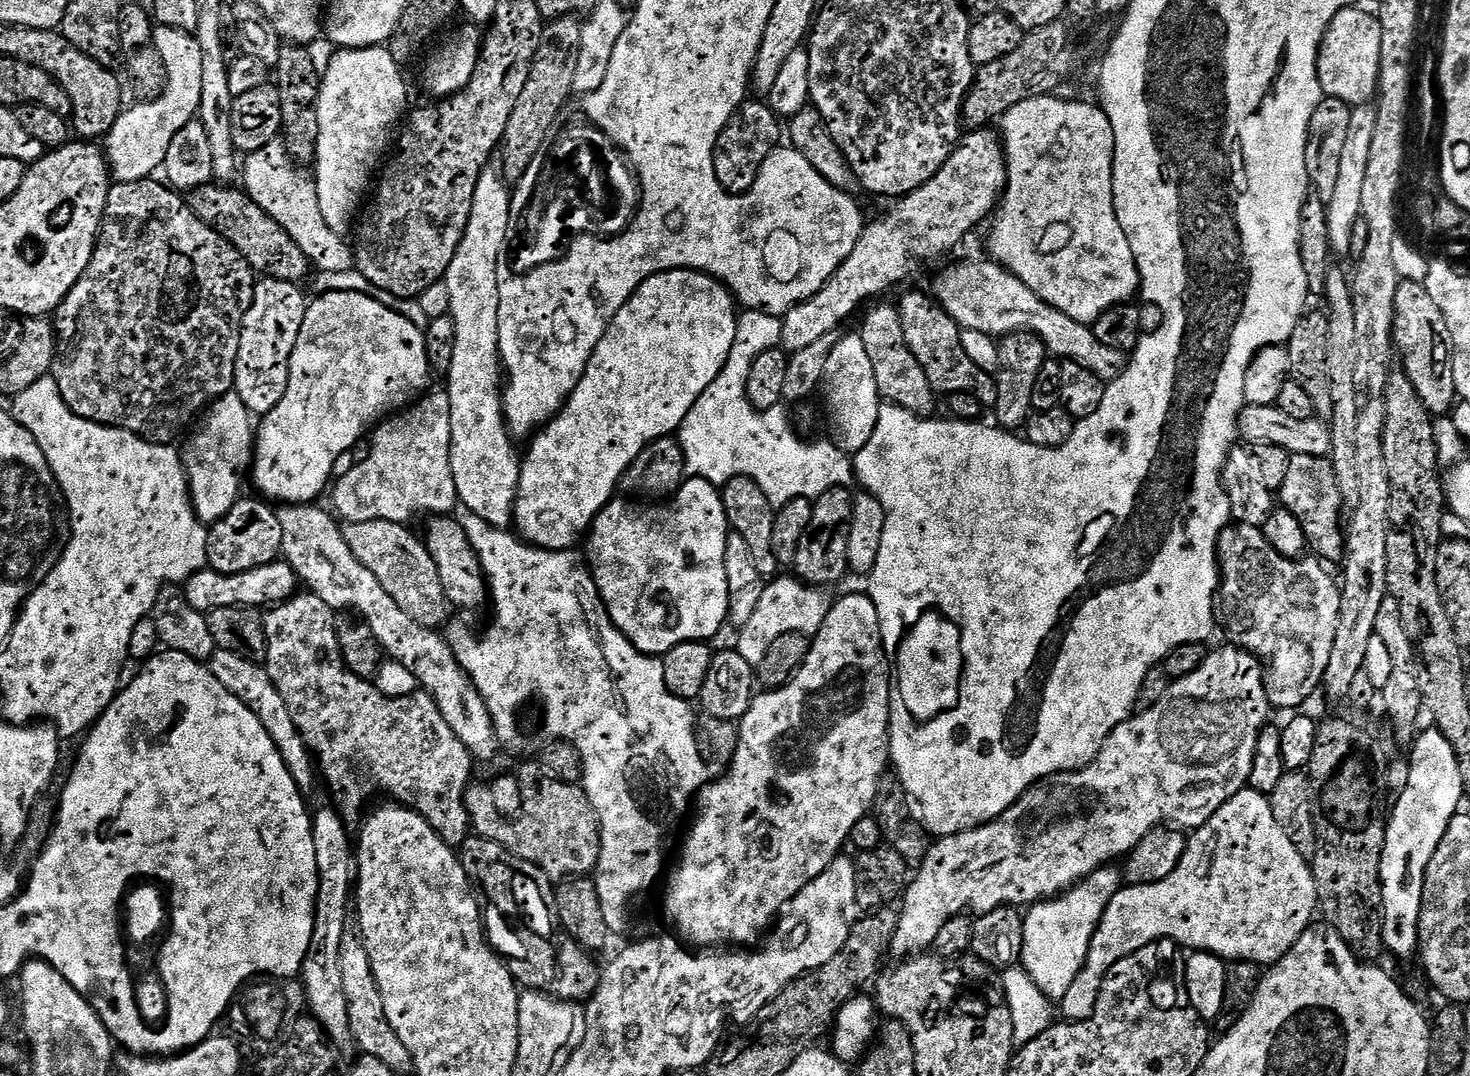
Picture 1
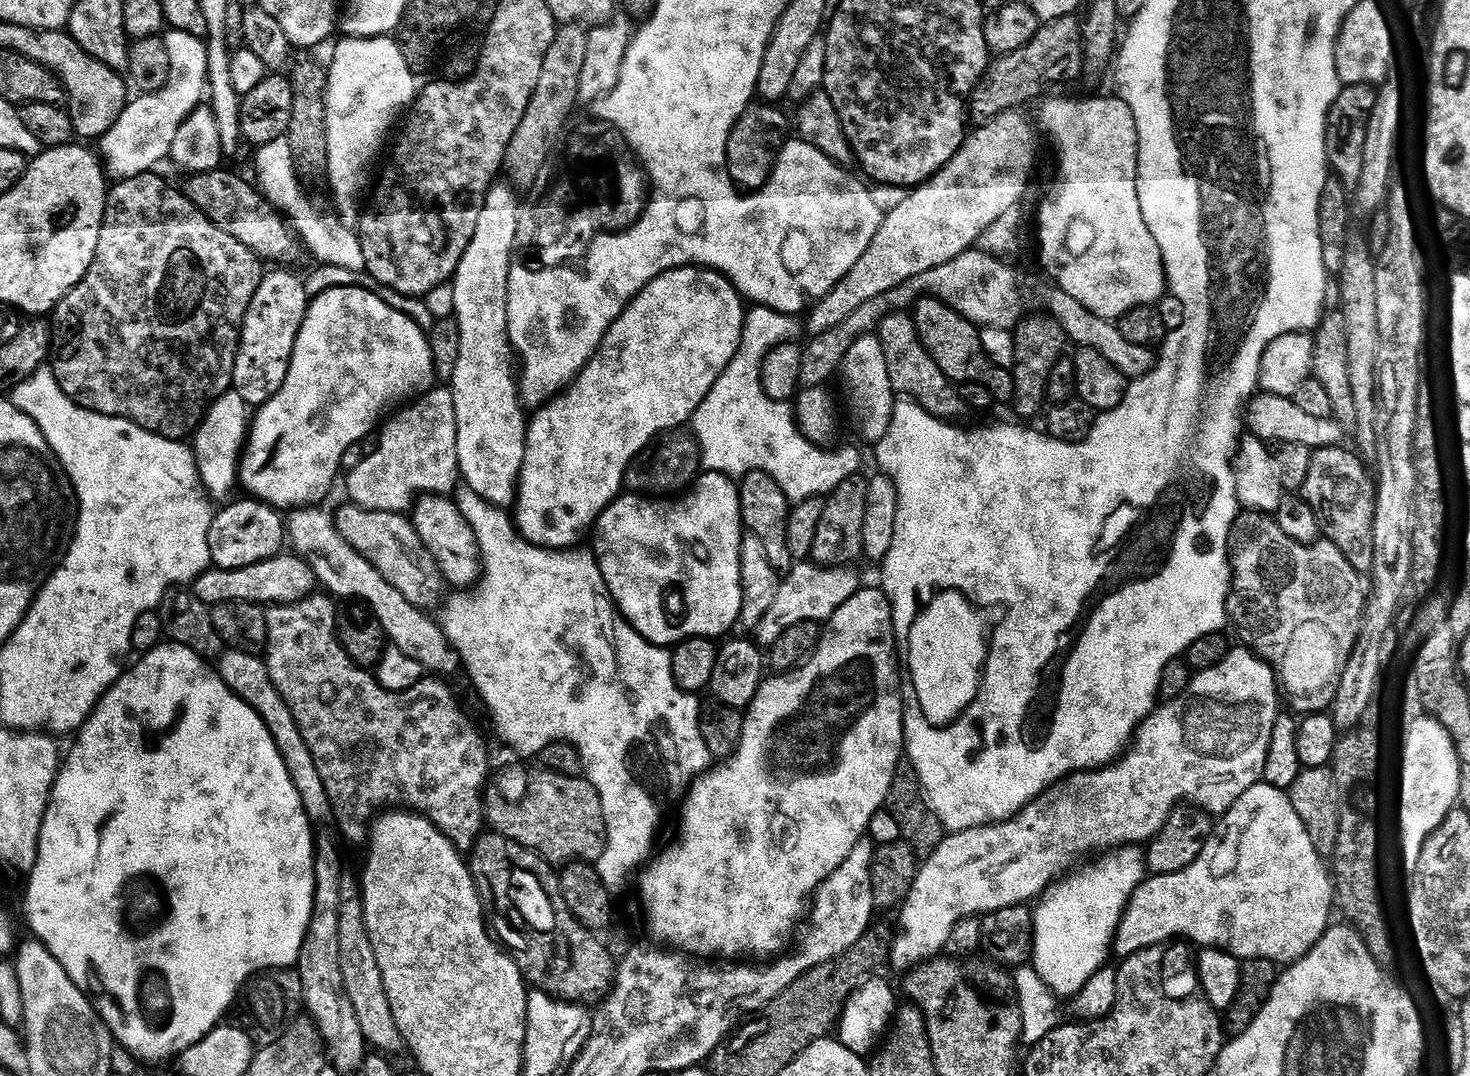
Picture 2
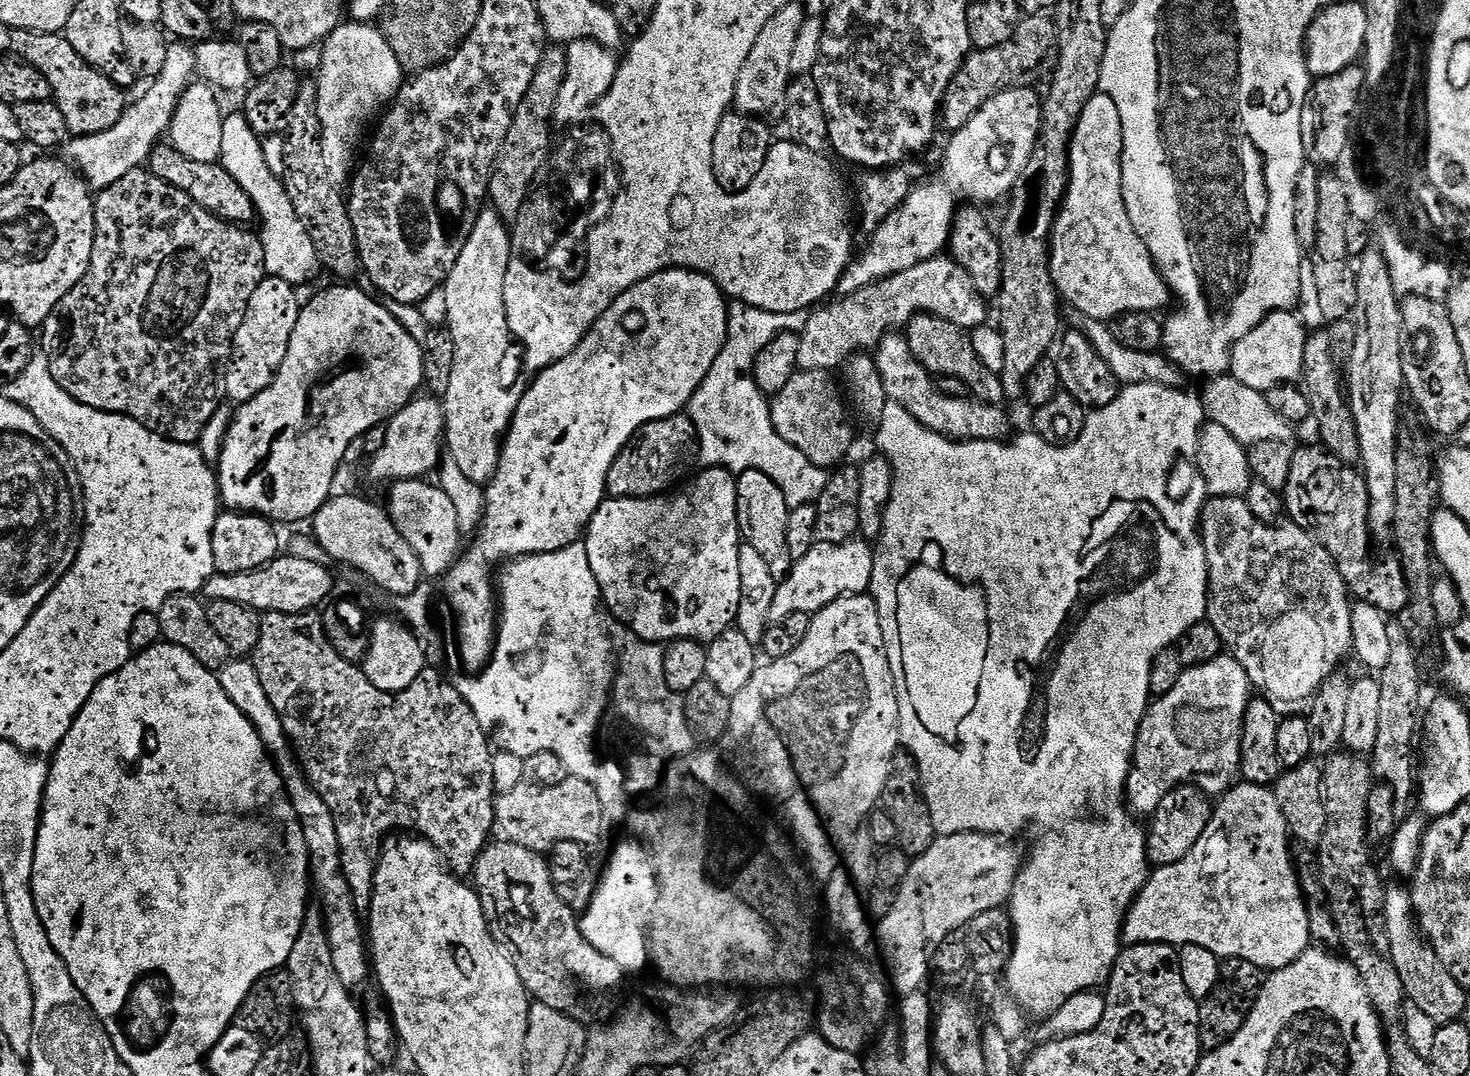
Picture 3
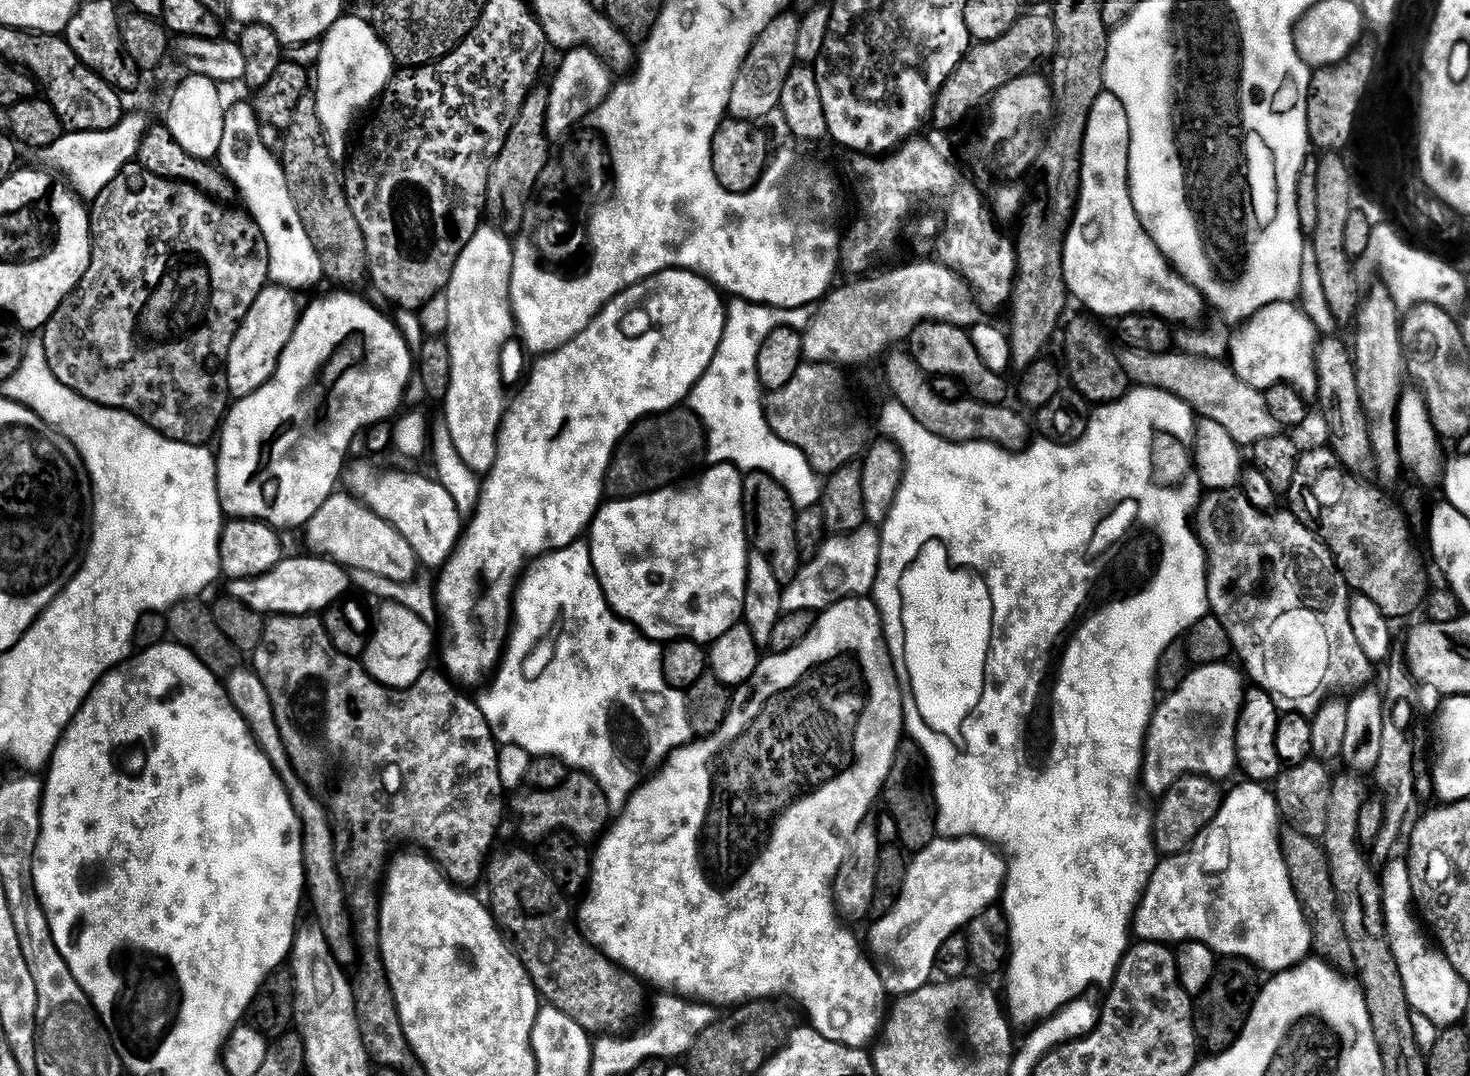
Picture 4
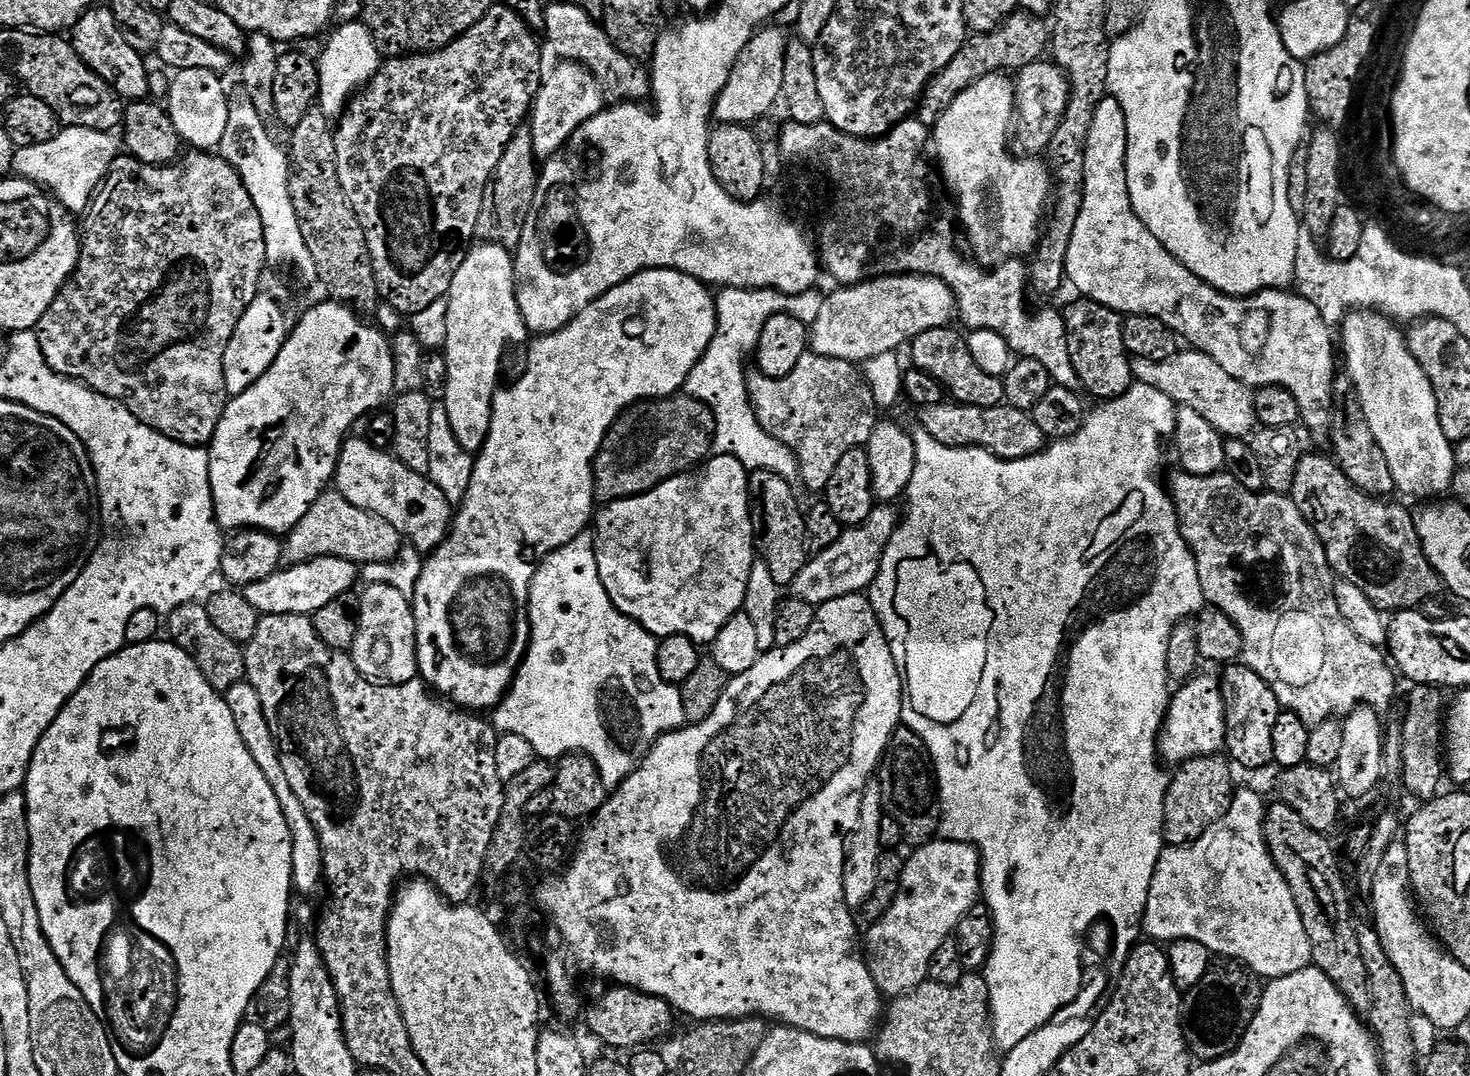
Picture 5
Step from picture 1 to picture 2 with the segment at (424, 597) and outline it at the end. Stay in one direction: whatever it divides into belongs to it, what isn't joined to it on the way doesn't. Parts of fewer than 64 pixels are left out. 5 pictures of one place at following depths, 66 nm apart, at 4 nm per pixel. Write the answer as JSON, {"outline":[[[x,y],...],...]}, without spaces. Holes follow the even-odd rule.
{"outline":[[[347,506],[334,512],[334,521],[340,537],[356,551],[359,556],[365,556],[398,594],[407,600],[420,602],[424,596],[424,587],[428,584],[428,576],[424,568],[412,557],[406,541],[400,537],[399,515],[390,512],[371,512],[365,508]]]}

